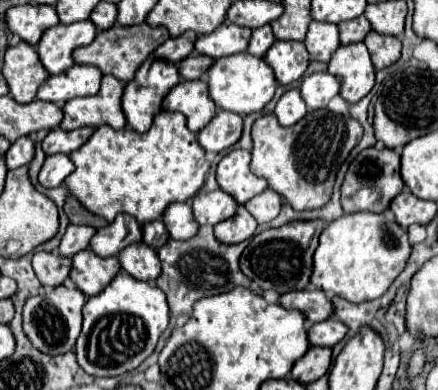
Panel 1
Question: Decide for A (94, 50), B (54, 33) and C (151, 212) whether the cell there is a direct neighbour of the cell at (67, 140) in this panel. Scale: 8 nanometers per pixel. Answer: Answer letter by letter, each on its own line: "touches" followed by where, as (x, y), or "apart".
A: apart
B: apart
C: touches (84, 142)

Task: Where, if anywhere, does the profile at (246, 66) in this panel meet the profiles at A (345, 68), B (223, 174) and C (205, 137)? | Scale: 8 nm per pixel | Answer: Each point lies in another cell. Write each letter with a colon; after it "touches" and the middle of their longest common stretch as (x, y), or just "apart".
A: apart
B: apart
C: touches (231, 111)

